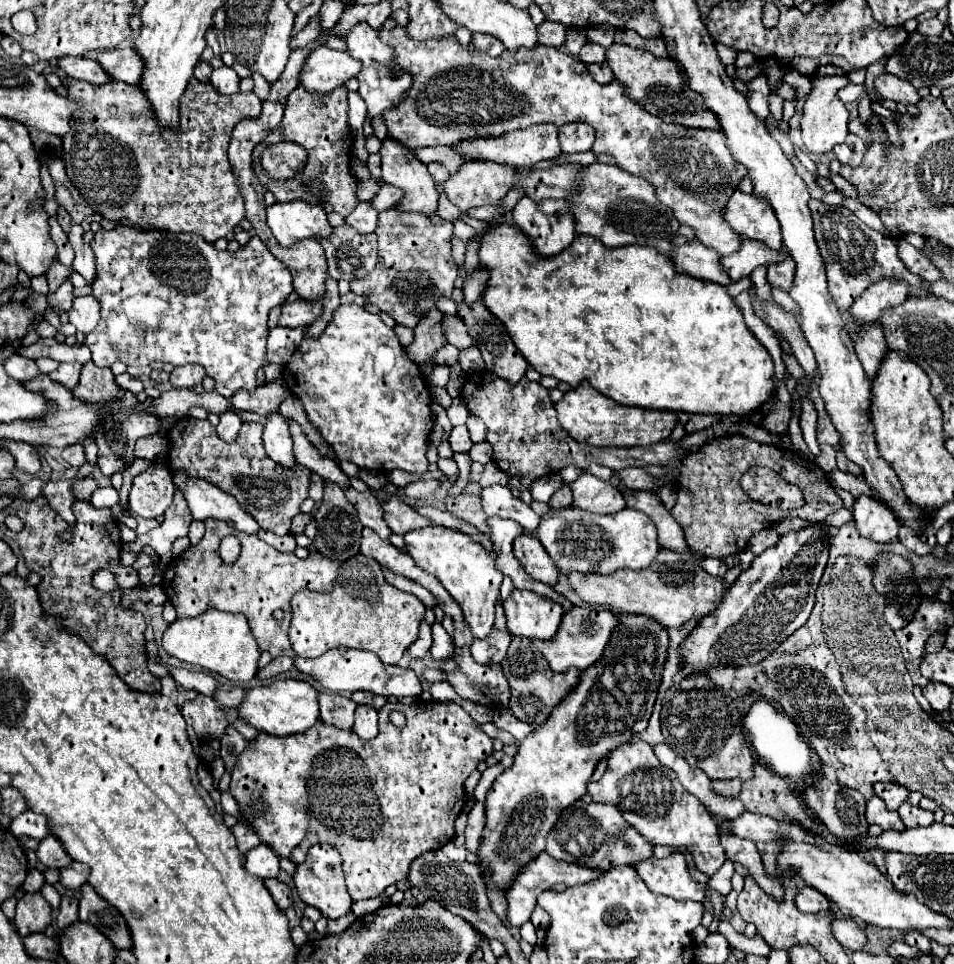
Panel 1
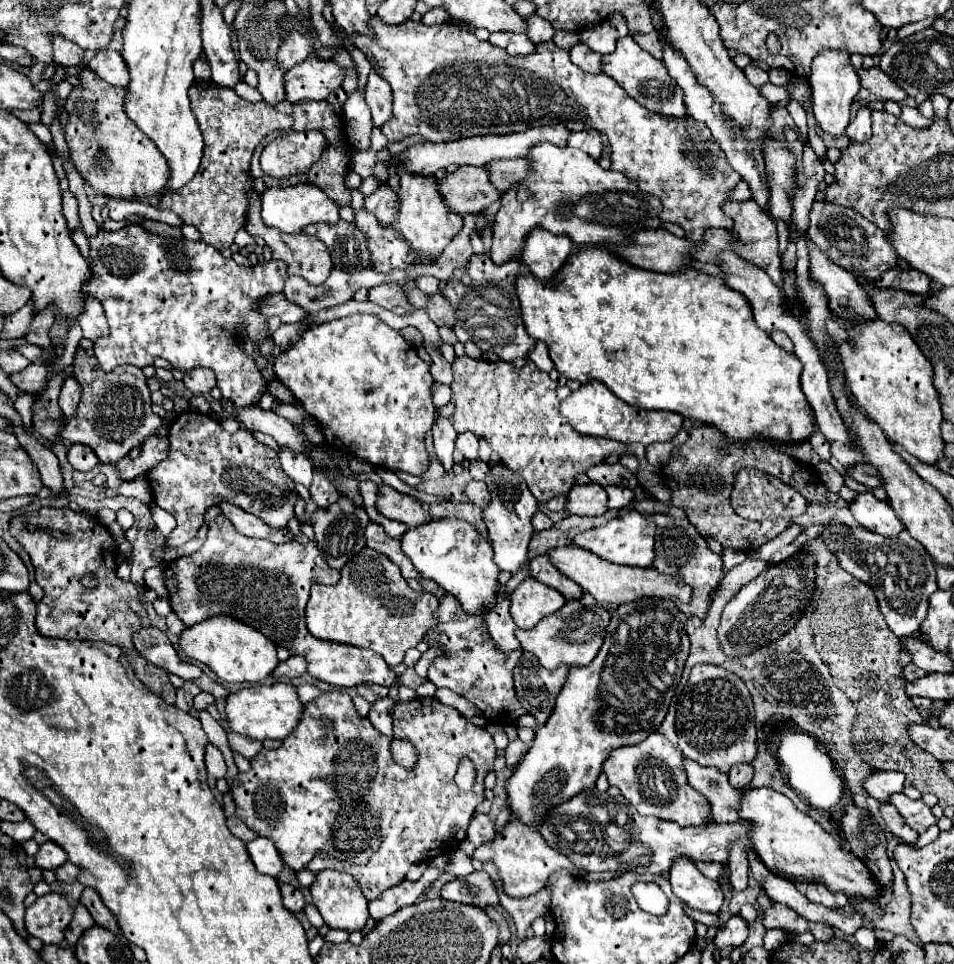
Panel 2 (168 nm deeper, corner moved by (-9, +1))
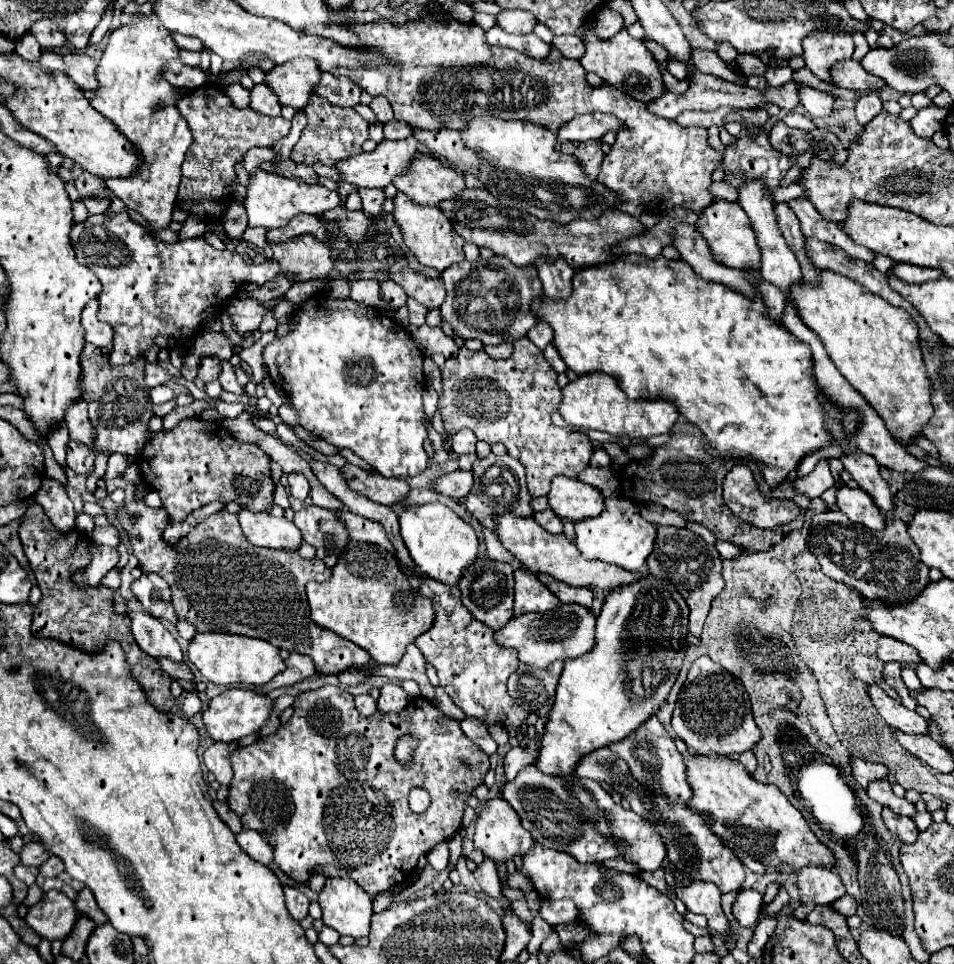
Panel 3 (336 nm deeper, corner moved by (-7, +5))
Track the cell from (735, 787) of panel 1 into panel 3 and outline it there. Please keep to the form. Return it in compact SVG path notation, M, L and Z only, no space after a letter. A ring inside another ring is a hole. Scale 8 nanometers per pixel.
M746 750L746 752L742 752L742 754L734 754L732 758L738 760L750 774L756 770L756 756L754 756L752 750Z

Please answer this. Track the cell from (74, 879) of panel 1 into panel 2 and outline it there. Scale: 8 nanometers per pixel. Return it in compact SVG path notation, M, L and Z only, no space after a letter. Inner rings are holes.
M66 862L62 864L58 870L56 870L56 878L60 882L66 882L66 884L72 884L78 880L78 874L80 874L80 868L76 868L72 862Z

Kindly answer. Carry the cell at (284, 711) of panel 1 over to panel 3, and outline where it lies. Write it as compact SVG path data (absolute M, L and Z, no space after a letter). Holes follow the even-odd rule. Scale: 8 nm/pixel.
M228 688L210 700L208 708L202 712L202 722L212 740L216 740L216 742L234 740L236 742L236 740L260 730L266 724L270 712L272 712L272 700L268 700L266 696L260 696L250 688Z

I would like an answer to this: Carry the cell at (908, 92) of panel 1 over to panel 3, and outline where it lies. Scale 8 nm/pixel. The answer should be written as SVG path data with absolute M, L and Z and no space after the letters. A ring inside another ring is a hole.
M844 60L834 64L834 68L830 68L830 76L834 76L834 86L846 90L870 92L880 90L884 86L884 82L878 76L868 74L856 60Z

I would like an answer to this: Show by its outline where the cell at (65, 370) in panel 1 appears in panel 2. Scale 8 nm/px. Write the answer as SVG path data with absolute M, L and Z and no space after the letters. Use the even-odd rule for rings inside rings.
M70 374L64 382L64 386L60 390L60 398L58 398L58 404L66 416L74 416L76 406L80 402L80 394L82 394L82 388L80 388L78 380Z

